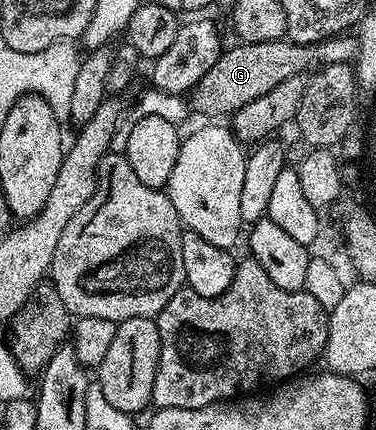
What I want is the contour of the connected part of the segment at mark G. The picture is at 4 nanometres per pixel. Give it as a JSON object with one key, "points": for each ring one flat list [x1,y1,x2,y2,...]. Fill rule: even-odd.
{"points":[[352,34,331,36,317,44,295,44,287,38,274,42,233,43,233,48,225,47,220,53,218,62,192,87,190,108,193,113,201,112,204,118,230,118,246,102,262,98,262,94,274,90,278,82,286,78,315,73,325,64,352,64,356,59,356,37],[224,116,224,117,220,117]]}

